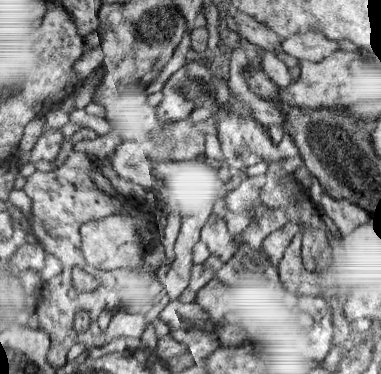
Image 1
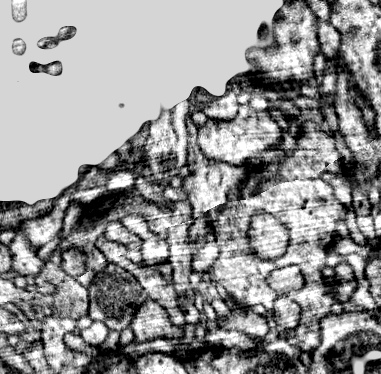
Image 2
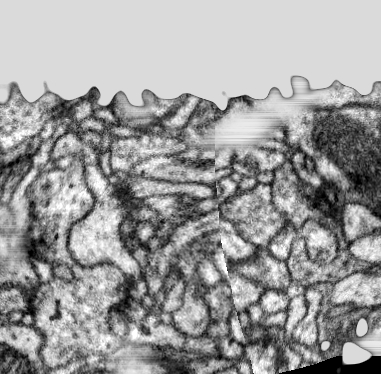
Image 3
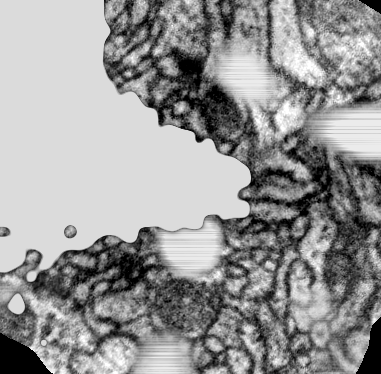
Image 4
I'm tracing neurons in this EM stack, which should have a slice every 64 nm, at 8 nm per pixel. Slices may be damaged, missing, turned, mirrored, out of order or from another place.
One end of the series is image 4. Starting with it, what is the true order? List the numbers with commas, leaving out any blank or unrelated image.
4, 2, 1, 3

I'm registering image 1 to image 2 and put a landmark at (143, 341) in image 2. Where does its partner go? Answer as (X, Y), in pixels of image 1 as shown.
(214, 322)

